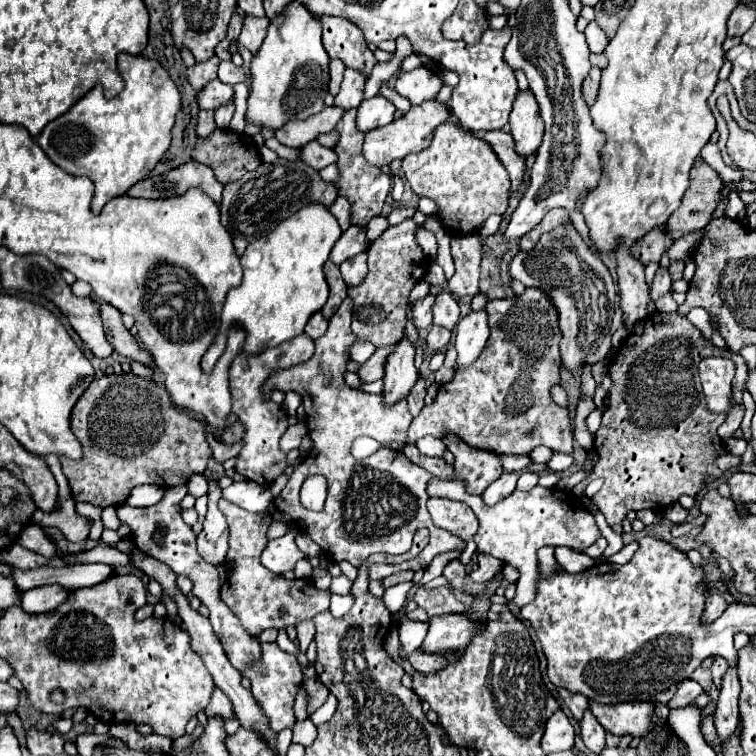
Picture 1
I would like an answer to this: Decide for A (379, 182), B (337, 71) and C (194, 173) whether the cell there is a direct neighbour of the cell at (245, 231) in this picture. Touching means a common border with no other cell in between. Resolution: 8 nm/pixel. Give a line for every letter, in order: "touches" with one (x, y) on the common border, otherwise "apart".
A: touches (336, 188)
B: apart
C: touches (221, 194)

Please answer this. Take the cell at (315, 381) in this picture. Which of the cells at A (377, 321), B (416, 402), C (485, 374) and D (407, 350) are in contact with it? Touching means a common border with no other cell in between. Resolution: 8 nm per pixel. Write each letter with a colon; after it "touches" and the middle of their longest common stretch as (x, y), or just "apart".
A: touches (351, 317)
B: touches (408, 408)
C: touches (408, 429)
D: touches (391, 404)

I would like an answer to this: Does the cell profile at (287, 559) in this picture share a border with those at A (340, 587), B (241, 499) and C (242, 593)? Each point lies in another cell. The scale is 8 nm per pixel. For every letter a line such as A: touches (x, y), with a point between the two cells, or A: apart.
A: apart
B: apart
C: touches (266, 567)

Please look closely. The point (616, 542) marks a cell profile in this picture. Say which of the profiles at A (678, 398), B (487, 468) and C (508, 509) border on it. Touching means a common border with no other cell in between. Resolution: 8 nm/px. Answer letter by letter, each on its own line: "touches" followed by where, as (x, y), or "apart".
A: touches (607, 521)
B: apart
C: touches (597, 525)

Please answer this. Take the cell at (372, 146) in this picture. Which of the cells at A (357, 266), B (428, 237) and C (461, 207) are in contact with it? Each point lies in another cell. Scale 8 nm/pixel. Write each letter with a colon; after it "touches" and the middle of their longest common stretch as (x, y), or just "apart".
A: apart
B: apart
C: touches (430, 140)

